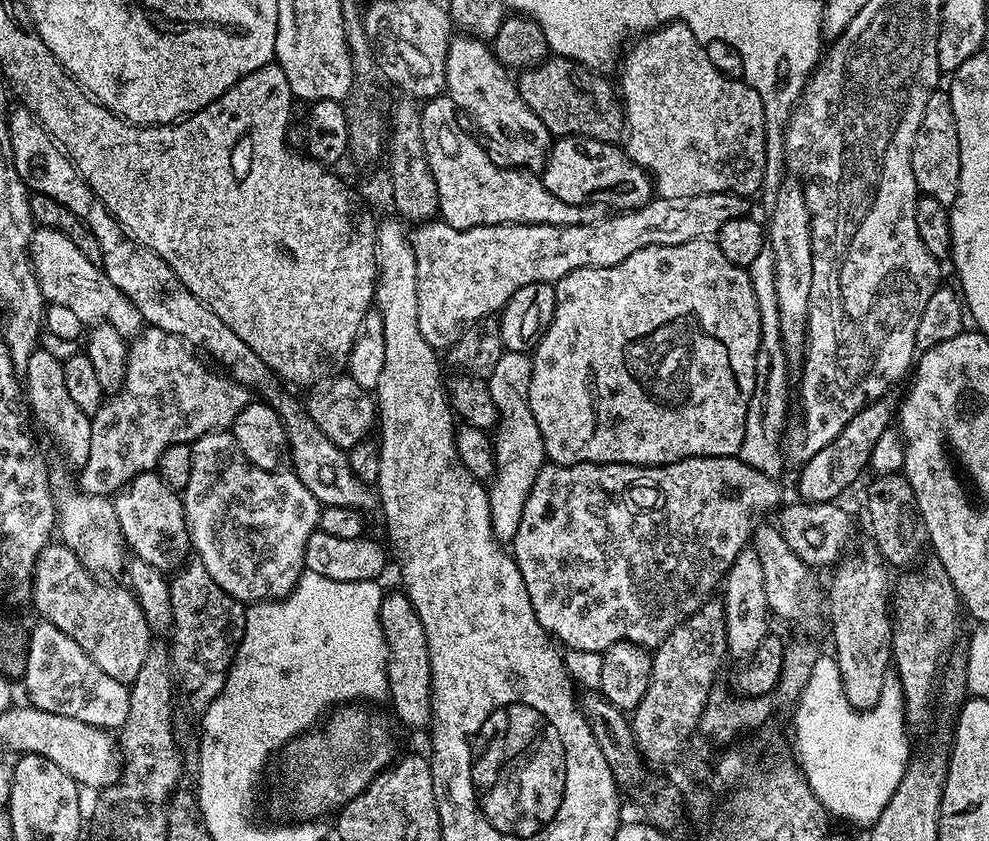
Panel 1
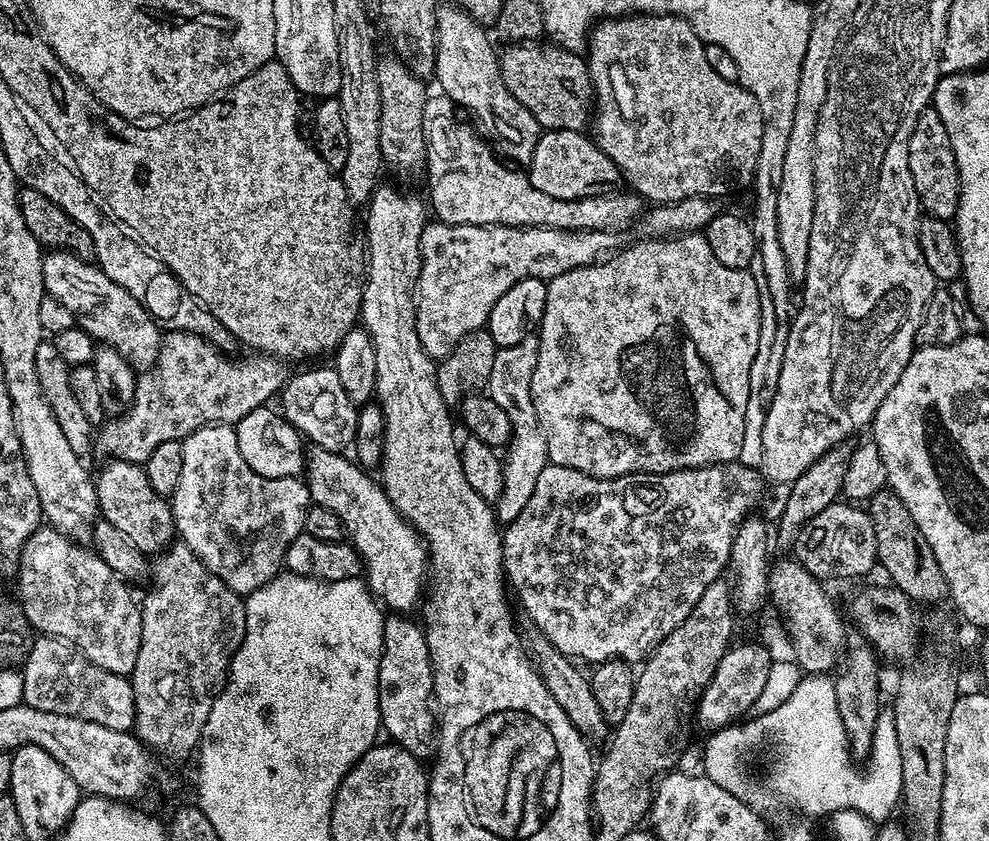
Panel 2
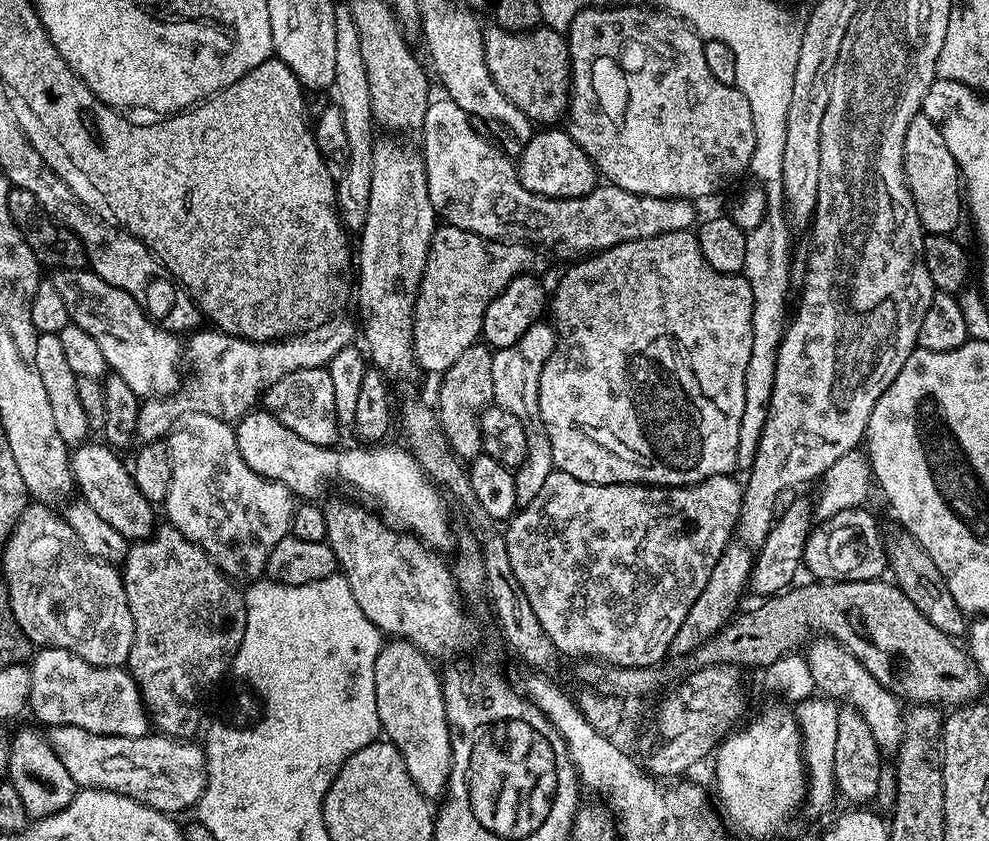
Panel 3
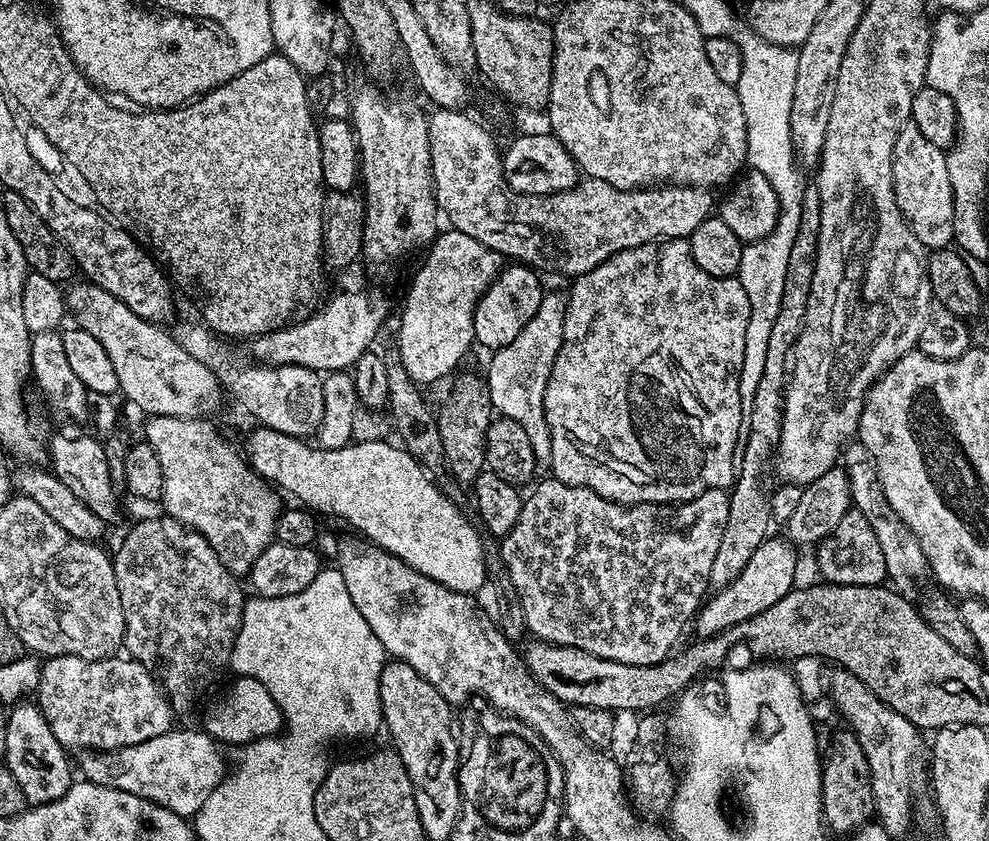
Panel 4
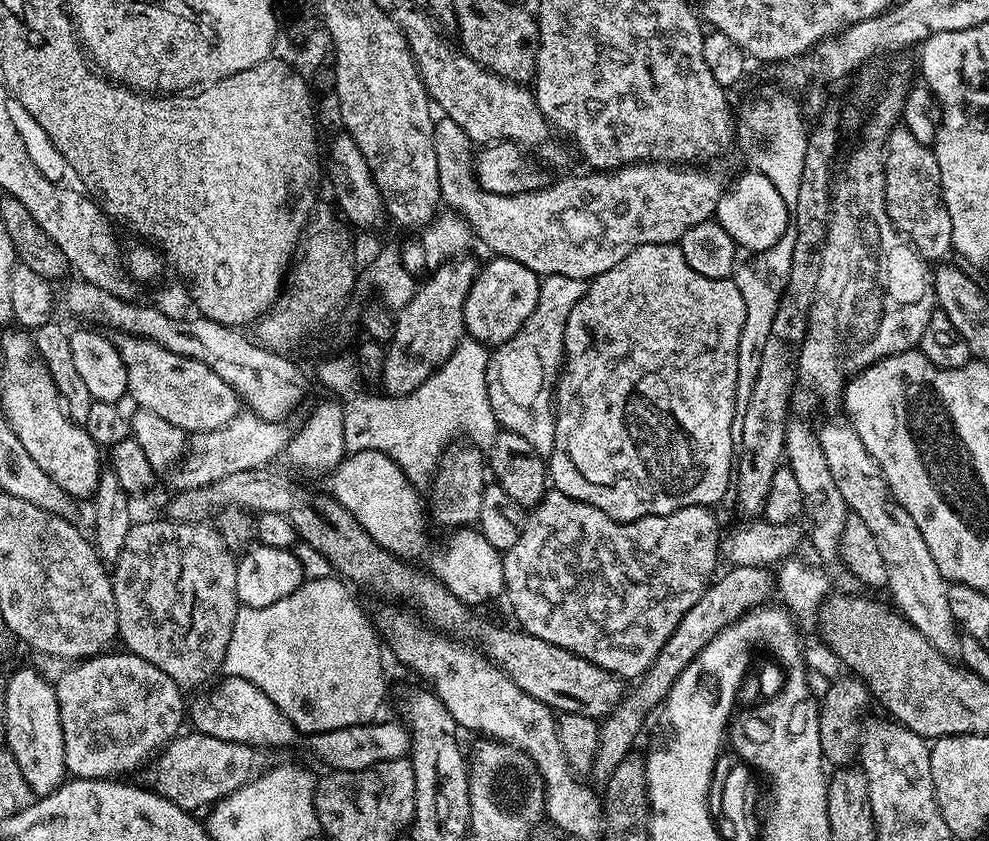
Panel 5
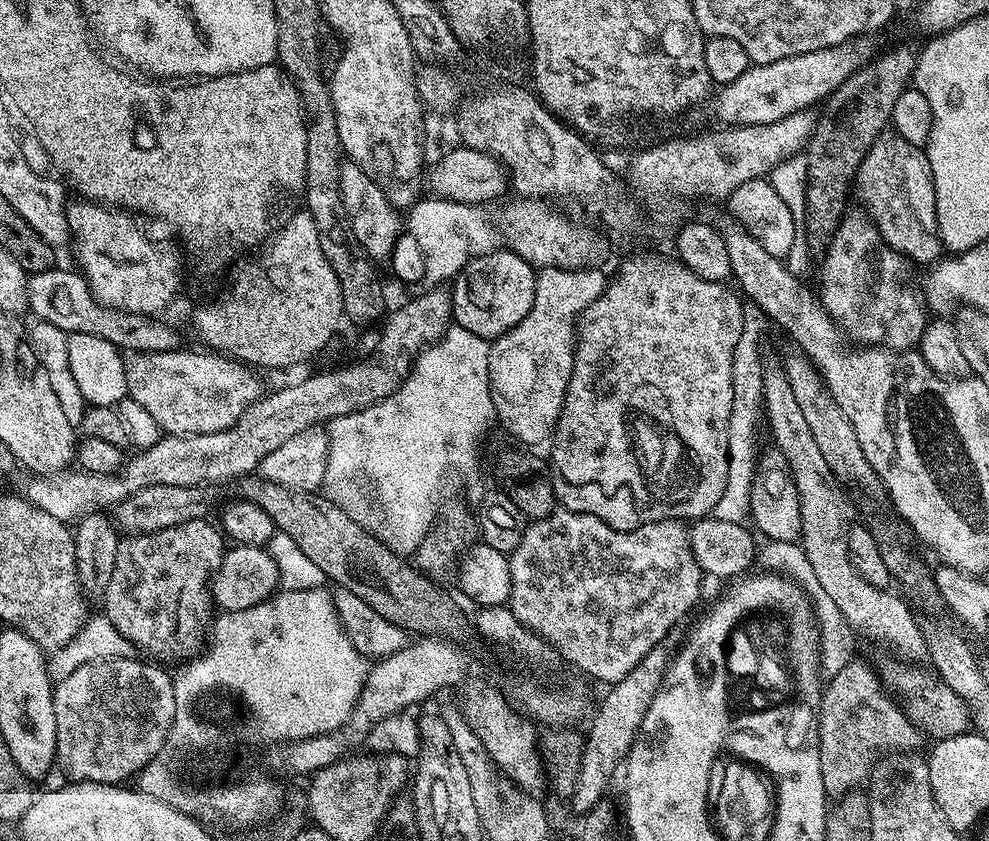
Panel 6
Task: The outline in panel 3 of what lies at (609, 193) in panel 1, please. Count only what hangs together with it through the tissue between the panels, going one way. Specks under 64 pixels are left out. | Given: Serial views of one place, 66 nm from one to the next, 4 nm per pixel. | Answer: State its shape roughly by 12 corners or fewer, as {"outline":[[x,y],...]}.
{"outline":[[560,126],[537,131],[516,177],[539,196],[584,197],[598,173]]}

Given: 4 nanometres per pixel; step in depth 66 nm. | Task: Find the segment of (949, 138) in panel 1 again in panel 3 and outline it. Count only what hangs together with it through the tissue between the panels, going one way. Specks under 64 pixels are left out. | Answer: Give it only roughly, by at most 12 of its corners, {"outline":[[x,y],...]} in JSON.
{"outline":[[935,119],[906,130],[904,177],[921,228],[960,224],[962,177]]}

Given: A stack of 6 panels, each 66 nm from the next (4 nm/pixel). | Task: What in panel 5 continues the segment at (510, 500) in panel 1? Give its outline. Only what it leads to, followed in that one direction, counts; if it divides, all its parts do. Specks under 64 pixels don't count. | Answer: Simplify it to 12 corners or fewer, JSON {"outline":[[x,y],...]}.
{"outline":[[540,281],[522,330],[491,349],[501,429],[545,458],[564,331],[585,281]]}

